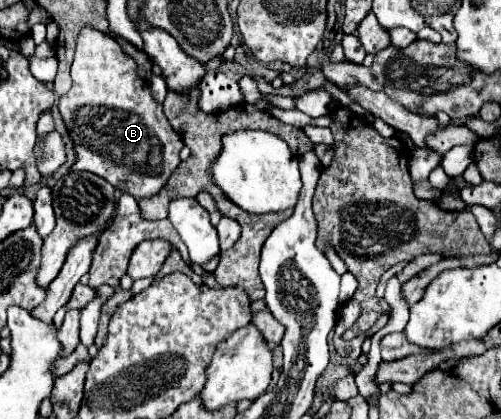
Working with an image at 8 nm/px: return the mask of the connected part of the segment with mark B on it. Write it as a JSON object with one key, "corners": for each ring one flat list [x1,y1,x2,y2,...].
{"corners":[[84,26,78,34,70,76,74,84,70,92,60,98,58,108,74,140,74,150,78,160,72,166,72,170,92,172,110,182,112,186,122,188,122,192,132,194,136,200,158,194,158,188,166,184,170,172,174,172,174,168,180,164,180,150,184,142,180,134,172,130,168,118,162,112,162,104,154,102,154,98,150,96,150,90,144,84,146,80,138,80,136,64,130,60,130,56,122,52,116,40,112,40,110,36,102,34,92,26,88,28]]}

